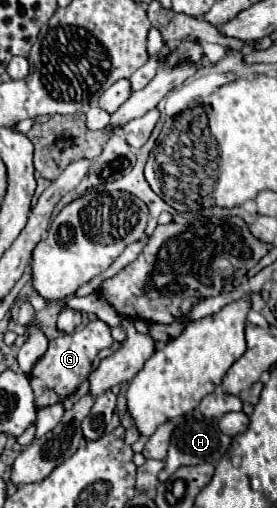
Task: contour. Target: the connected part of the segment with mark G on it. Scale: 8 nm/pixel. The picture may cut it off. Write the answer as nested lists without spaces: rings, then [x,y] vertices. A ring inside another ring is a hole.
[[[100,319],[90,321],[82,331],[78,329],[72,335],[62,335],[62,337],[52,339],[48,351],[40,357],[40,361],[30,371],[30,383],[34,389],[34,397],[36,397],[36,407],[40,409],[40,407],[60,403],[70,393],[74,393],[86,381],[96,355],[102,349],[110,347],[112,343],[114,343],[114,339],[110,335],[110,327]]]

